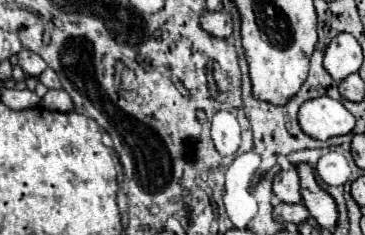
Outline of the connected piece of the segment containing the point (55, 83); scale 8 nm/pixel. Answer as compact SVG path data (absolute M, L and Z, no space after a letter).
M46 69L38 79L40 79L48 89L60 89L60 87L62 87L62 85L60 85L58 75L56 75L52 69Z

